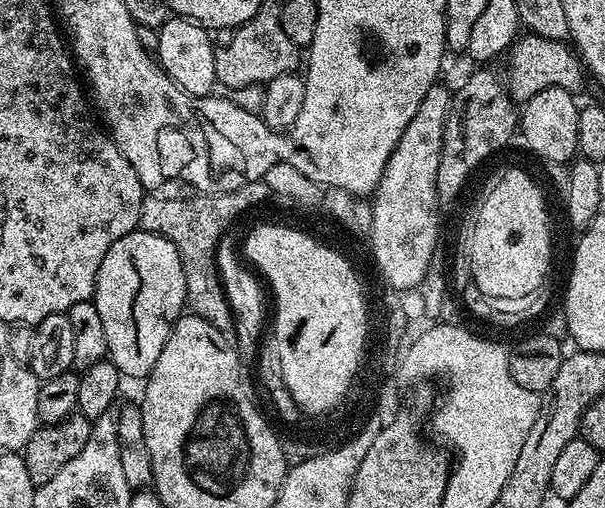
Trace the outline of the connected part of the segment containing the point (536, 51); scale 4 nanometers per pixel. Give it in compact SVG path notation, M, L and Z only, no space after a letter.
M524 34L517 39L507 53L508 72L506 83L513 100L523 102L542 94L547 88L562 88L576 94L584 84L586 69L575 47L571 43L554 38L544 38L533 34Z

